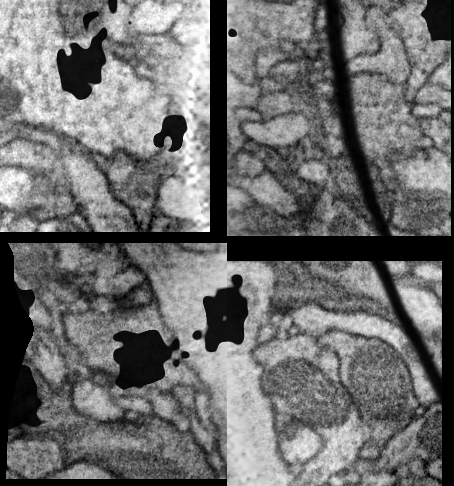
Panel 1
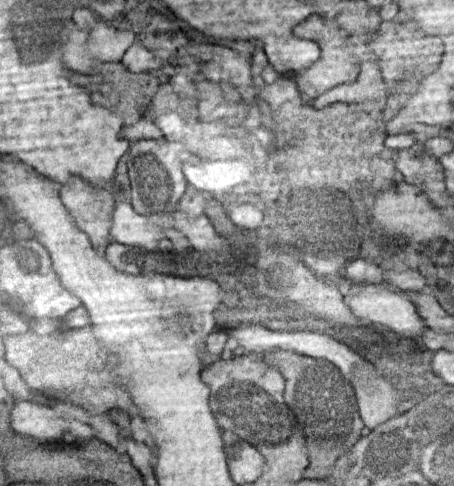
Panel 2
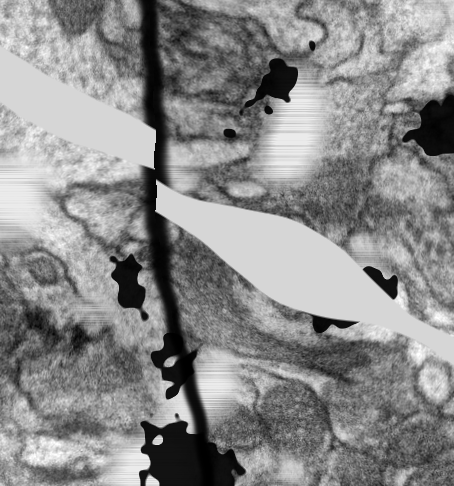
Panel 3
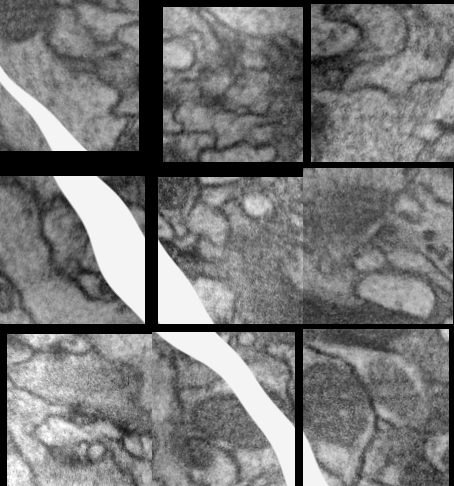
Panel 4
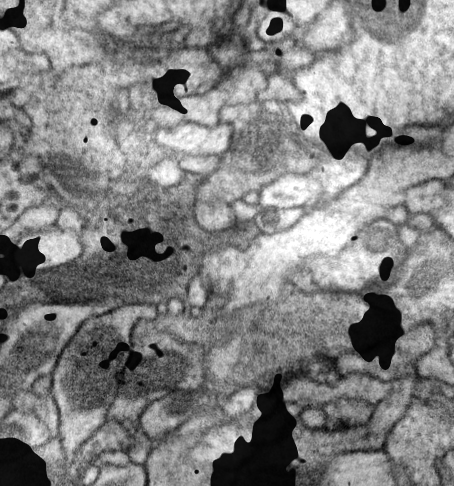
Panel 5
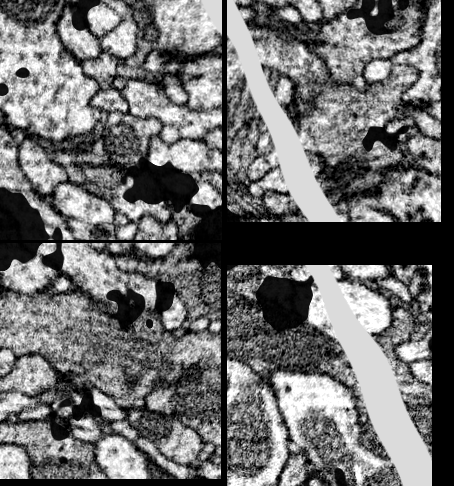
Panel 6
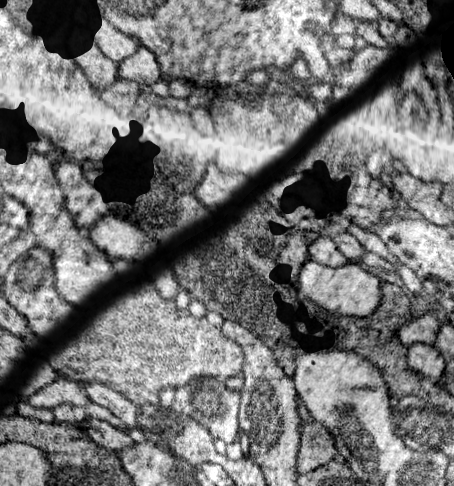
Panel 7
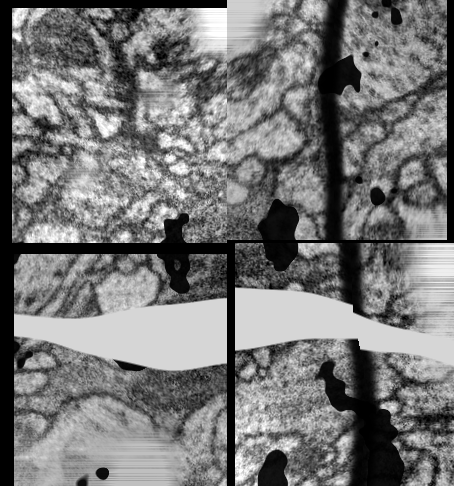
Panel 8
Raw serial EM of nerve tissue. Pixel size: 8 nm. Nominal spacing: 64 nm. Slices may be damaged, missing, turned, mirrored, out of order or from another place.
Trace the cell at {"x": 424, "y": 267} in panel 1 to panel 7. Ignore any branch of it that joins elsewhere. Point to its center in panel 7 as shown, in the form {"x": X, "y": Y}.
{"x": 347, "y": 244}

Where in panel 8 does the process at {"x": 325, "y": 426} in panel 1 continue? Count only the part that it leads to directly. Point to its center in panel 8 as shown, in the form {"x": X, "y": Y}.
{"x": 246, "y": 461}

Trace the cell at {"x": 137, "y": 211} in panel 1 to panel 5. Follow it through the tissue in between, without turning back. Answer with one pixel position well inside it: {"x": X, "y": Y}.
{"x": 335, "y": 172}

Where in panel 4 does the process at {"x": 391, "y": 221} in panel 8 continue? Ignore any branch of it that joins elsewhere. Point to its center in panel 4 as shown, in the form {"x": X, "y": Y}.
{"x": 0, "y": 313}

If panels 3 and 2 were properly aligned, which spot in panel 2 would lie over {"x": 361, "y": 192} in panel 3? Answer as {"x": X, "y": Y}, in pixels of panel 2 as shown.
{"x": 364, "y": 225}

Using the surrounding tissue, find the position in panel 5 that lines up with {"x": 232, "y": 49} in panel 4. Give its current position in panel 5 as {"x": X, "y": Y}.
{"x": 220, "y": 24}

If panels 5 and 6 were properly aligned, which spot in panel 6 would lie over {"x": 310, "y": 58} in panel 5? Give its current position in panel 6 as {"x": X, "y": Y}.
{"x": 84, "y": 66}

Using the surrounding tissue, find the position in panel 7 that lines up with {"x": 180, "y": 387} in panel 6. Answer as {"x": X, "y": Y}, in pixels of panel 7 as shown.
{"x": 190, "y": 382}

